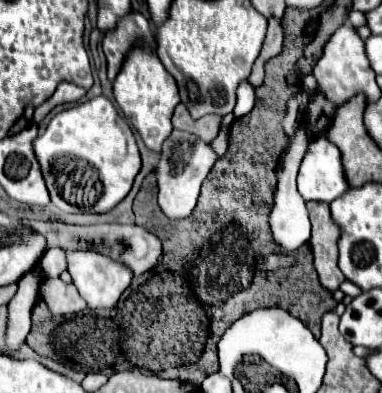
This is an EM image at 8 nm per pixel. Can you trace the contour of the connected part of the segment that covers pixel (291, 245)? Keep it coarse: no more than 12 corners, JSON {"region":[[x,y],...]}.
{"region":[[302,116],[278,172],[272,236],[286,252],[310,240],[296,174],[308,146]]}

